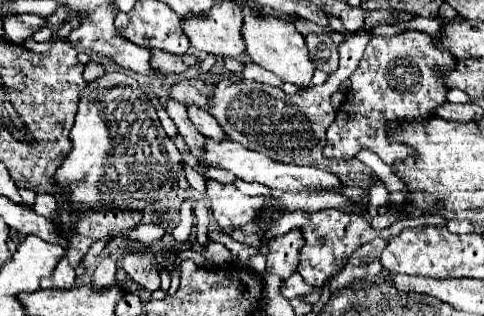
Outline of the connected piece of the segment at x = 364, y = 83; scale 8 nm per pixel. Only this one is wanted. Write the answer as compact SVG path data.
M408 29L394 37L372 37L360 59L360 65L350 75L350 99L338 109L334 123L328 127L324 157L352 159L368 149L386 165L394 165L416 151L400 141L388 139L388 129L404 121L428 121L436 117L436 109L446 101L448 85L444 85L446 69L454 69L456 57L434 45L434 39L422 31Z

